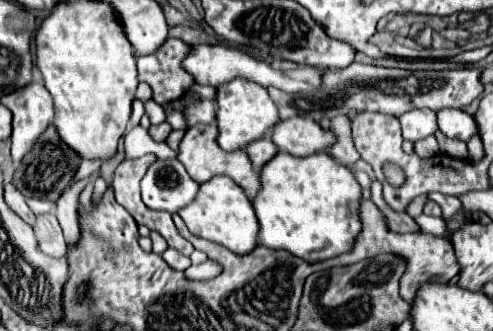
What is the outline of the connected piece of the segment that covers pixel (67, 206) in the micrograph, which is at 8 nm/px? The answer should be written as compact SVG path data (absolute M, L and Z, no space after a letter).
M75 182L69 190L61 194L57 200L57 220L63 228L65 242L75 244L79 240L79 220L77 220L77 208L79 208L79 194L89 182Z

